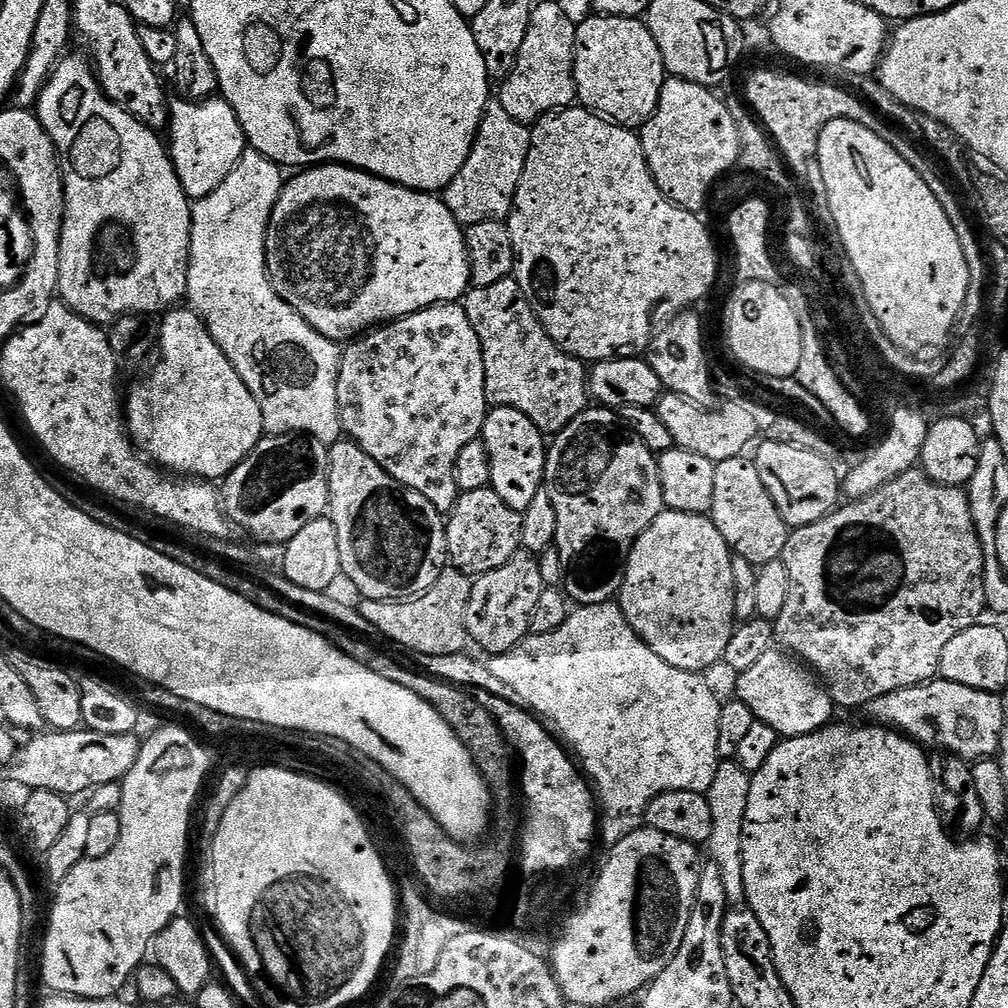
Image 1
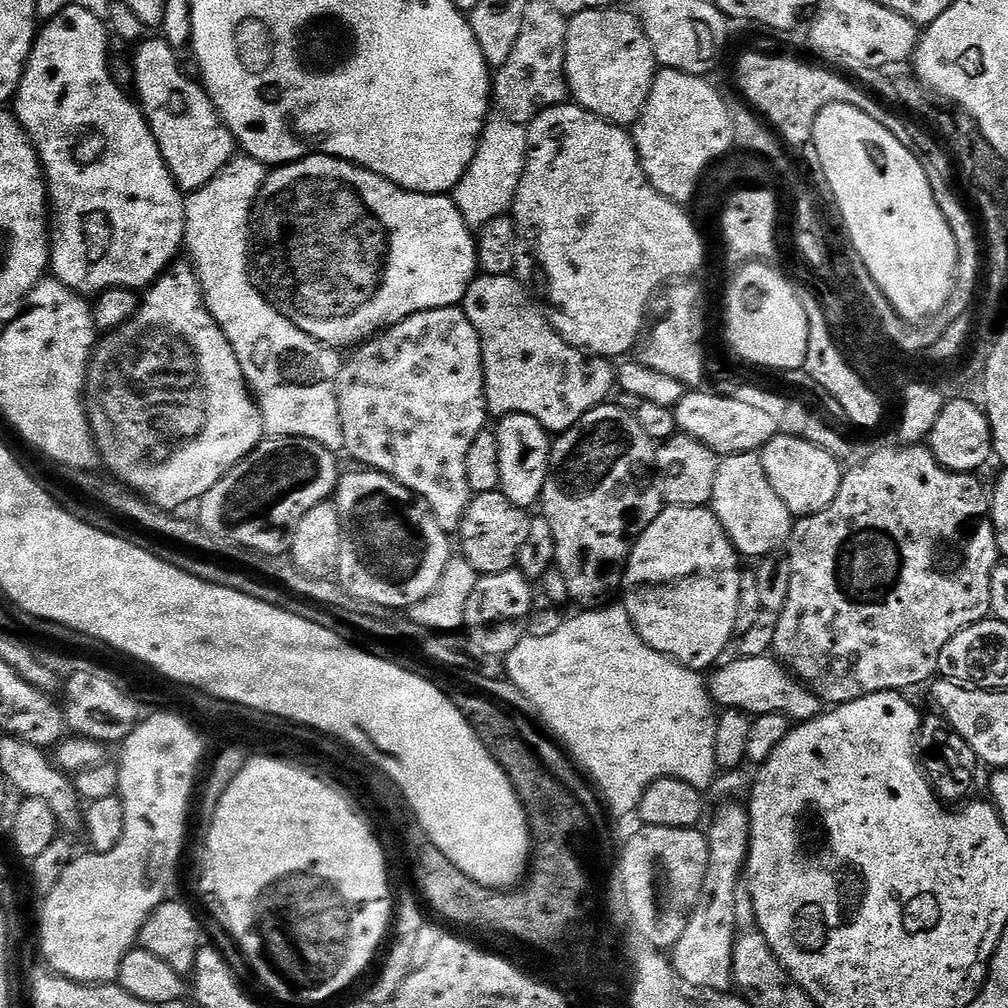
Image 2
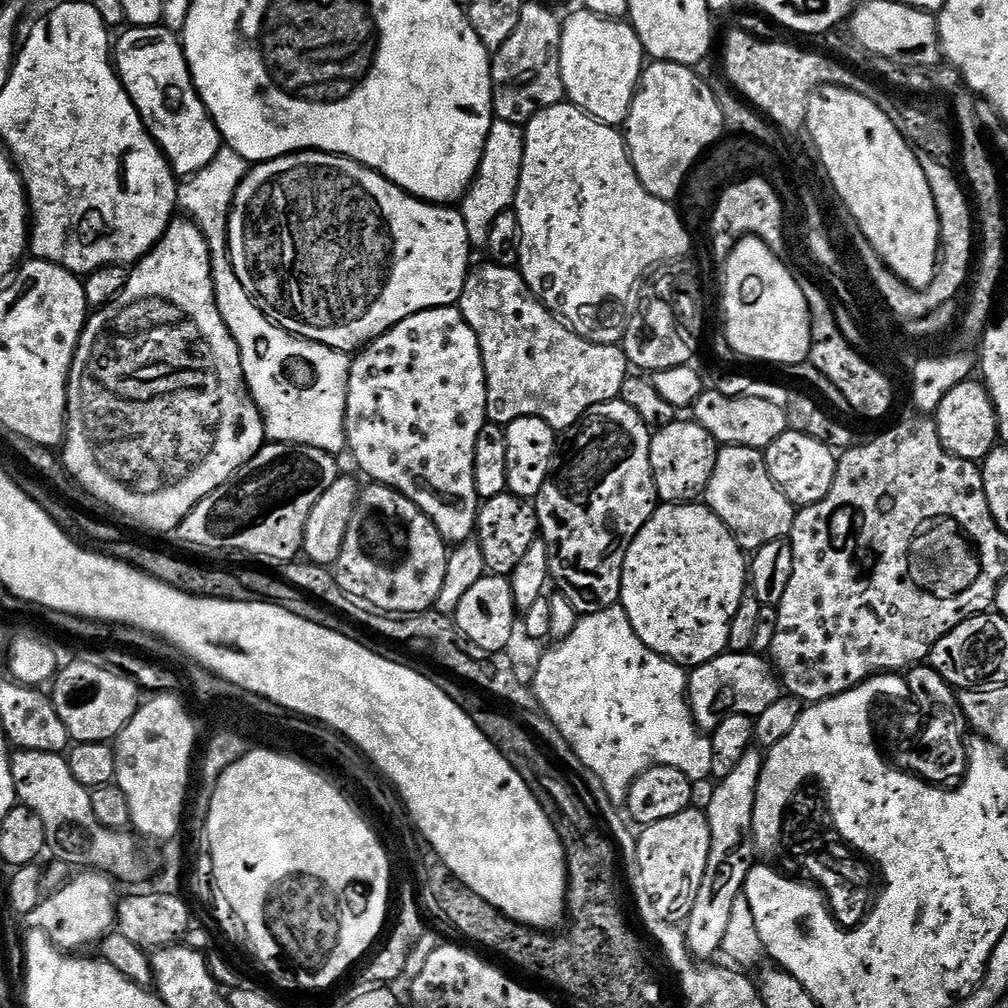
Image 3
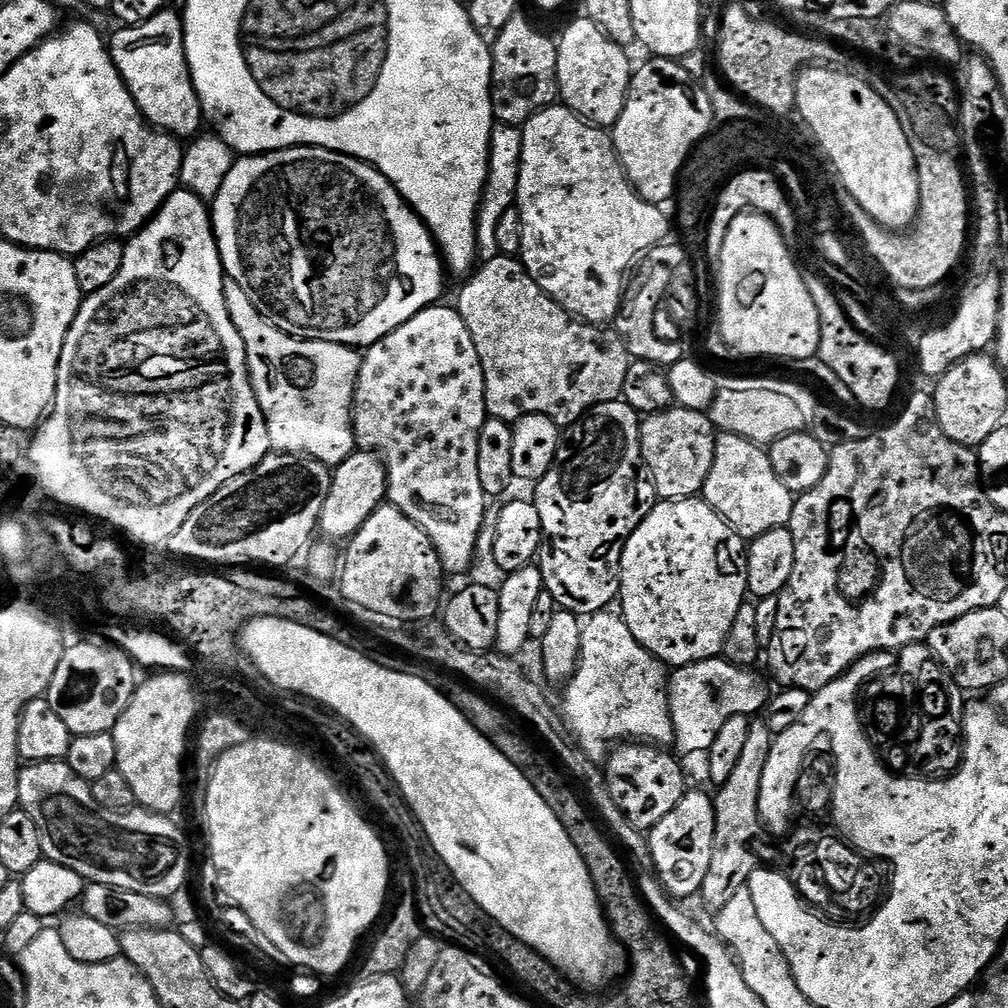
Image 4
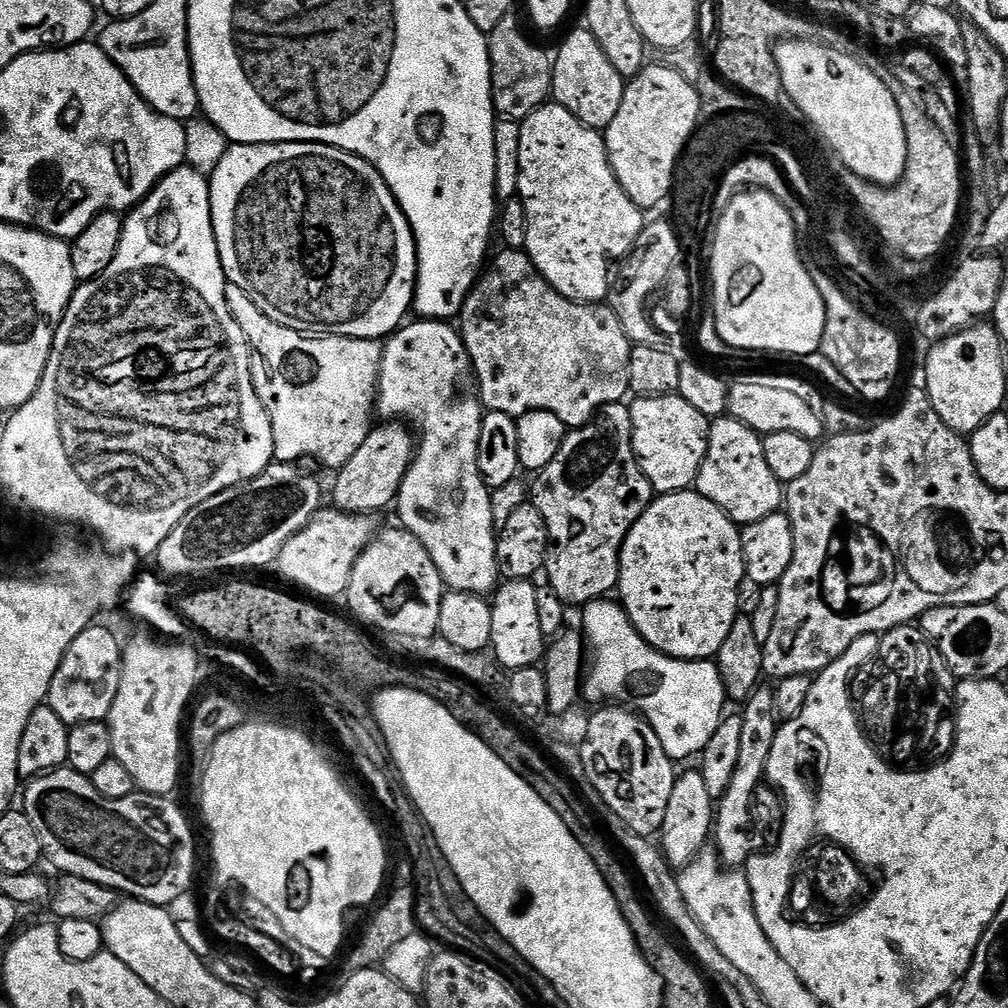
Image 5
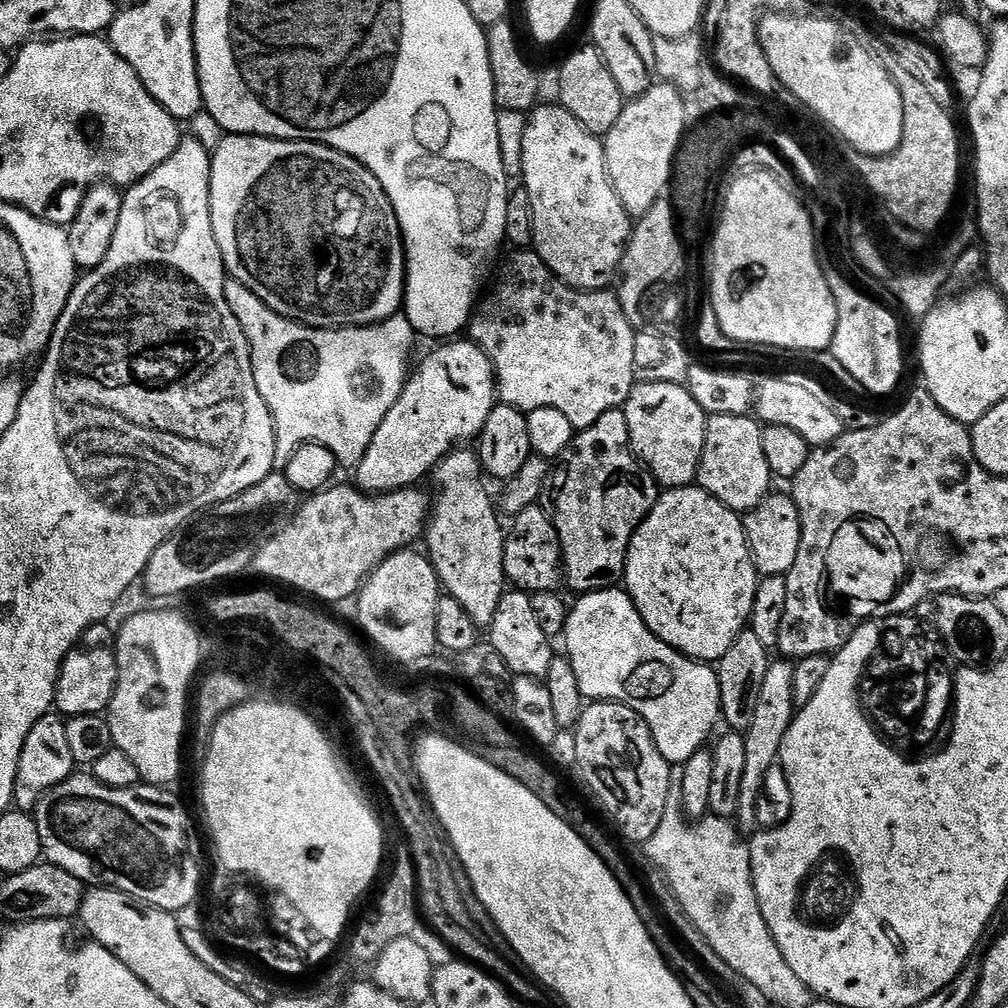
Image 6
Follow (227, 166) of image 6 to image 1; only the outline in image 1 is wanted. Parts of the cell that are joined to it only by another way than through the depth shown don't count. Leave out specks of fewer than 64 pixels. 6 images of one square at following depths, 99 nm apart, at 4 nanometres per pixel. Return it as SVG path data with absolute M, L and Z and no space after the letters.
M317 164L305 167L293 176L296 177L293 180L291 177L280 191L280 197L268 223L268 233L264 239L267 274L278 298L282 298L282 302L286 302L306 323L314 326L318 334L322 334L327 340L351 342L377 326L400 320L435 304L459 301L467 293L470 287L470 262L464 241L464 228L454 218L454 214L450 214L450 210L439 195L403 188L400 184L392 184L380 176L363 172L360 168L349 168L347 164Z

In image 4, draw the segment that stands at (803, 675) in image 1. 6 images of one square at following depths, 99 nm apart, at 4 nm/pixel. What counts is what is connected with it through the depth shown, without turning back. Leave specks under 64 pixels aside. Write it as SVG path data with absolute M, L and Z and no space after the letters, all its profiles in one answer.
M717 658L688 664L685 668L677 668L671 673L668 701L674 722L674 748L677 753L685 752L688 756L694 755L695 752L707 754L710 746L714 746L714 738L718 738L718 730L722 730L722 725L729 718L752 718L763 713L768 706L770 691L768 692L767 682L752 671L756 670Z

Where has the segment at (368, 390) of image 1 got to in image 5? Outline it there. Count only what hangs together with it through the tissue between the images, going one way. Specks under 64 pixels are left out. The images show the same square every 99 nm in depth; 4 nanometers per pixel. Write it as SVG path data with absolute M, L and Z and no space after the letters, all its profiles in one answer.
M416 318L413 324L405 323L387 337L374 408L379 415L380 412L384 415L385 421L407 422L418 433L412 464L402 478L394 511L400 515L402 527L426 546L426 554L430 554L434 566L438 566L438 574L451 591L484 596L501 579L496 561L498 516L491 506L492 493L482 478L482 470L478 470L478 438L482 438L485 409L473 392L472 359L464 339L451 323Z

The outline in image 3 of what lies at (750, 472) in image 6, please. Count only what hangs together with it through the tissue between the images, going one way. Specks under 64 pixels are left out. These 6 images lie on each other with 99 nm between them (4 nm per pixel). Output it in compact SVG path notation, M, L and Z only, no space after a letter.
M723 445L716 453L714 470L708 483L706 506L735 536L745 553L754 554L766 542L791 537L796 505L778 490L764 461L761 449L750 446Z

